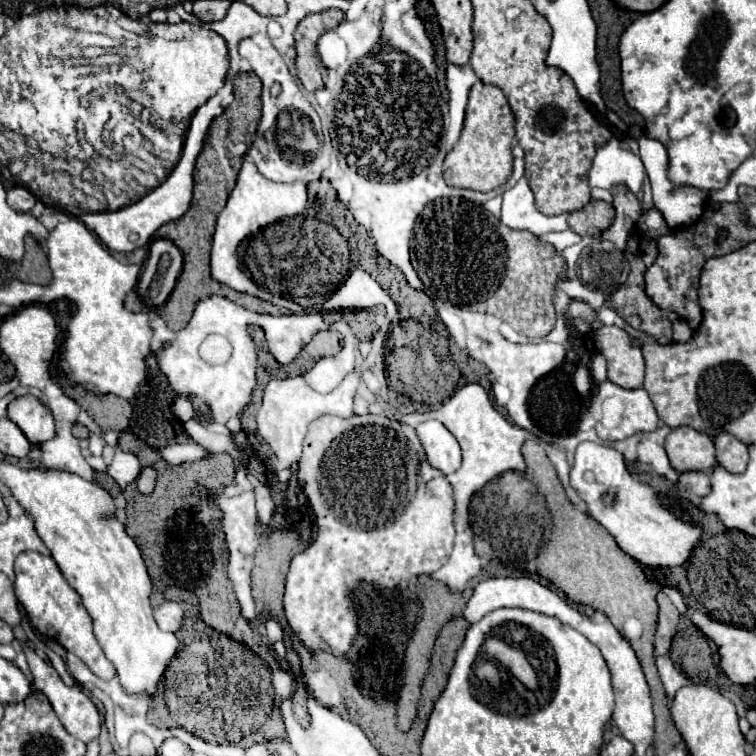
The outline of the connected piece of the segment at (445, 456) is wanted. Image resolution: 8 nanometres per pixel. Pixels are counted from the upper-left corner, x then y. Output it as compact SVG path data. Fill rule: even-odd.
M424 421L416 427L416 433L426 451L426 461L434 469L442 471L444 475L458 471L460 445L456 443L456 437L440 421Z

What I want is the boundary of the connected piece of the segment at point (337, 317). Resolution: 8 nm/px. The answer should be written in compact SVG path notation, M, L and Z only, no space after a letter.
M330 311L324 313L324 321L346 321L360 341L370 341L374 337L374 331L378 329L374 323L374 315L368 311Z

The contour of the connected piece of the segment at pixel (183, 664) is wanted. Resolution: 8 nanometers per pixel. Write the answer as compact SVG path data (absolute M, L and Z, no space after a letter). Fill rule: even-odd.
M168 587L164 591L164 597L180 603L180 607L184 609L184 623L176 631L182 643L180 651L170 663L170 669L166 669L166 689L162 678L156 693L149 696L148 721L159 728L177 727L178 723L188 733L204 741L234 743L240 747L284 739L286 731L278 713L270 669L266 667L266 663L256 653L248 651L248 647L244 647L242 643L236 643L234 639L228 639L226 635L220 635L218 631L208 627L200 619L196 595L192 595L192 591Z

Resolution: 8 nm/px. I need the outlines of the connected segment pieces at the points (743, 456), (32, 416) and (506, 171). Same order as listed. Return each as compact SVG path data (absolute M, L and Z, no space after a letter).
M716 435L716 461L730 473L744 473L748 465L748 447L734 435Z
M24 395L10 403L8 419L14 421L34 445L50 441L56 435L56 425L50 409L42 405L36 397Z
M476 81L470 89L464 129L454 149L444 159L444 179L450 187L492 191L512 175L512 145L514 145L514 115L500 87Z

